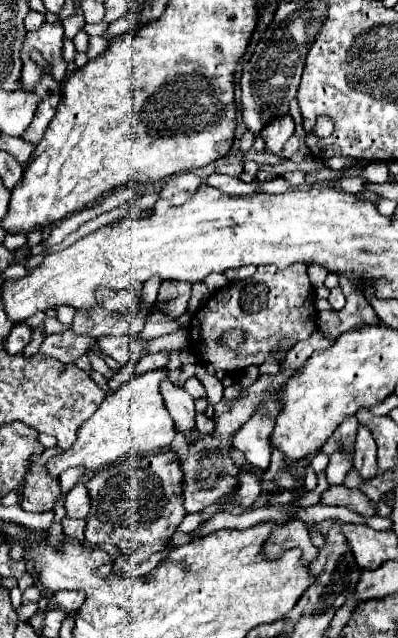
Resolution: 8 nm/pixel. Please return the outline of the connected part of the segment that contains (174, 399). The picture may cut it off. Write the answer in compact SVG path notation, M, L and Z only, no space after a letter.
M169 380L161 382L161 394L165 400L165 406L171 414L171 418L175 420L175 426L181 434L185 434L185 440L191 444L193 442L193 432L195 428L195 404L193 398L183 390L183 388L175 388Z

